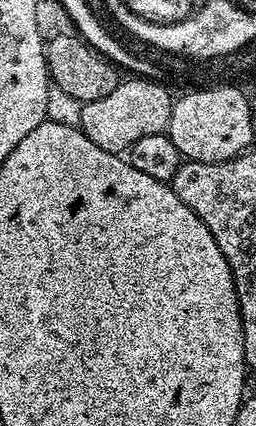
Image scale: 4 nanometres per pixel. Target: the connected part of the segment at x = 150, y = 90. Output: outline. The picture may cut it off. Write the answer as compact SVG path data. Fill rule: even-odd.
M136 75L132 81L120 80L109 95L102 99L82 102L83 110L78 128L101 151L109 151L120 155L126 154L131 146L147 135L166 134L169 115L173 104L173 93L166 89L166 84L158 80L150 80L142 75Z

